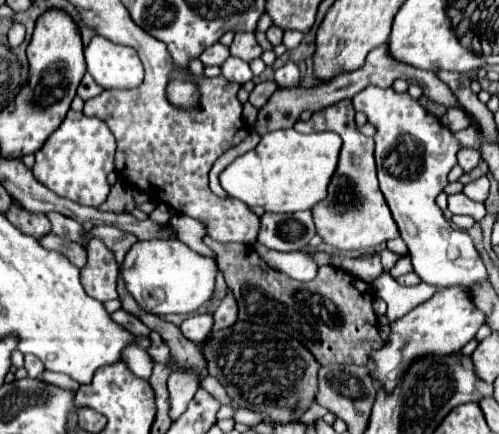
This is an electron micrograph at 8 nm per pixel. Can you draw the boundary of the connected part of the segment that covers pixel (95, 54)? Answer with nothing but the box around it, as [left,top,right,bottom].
[84,35,142,89]

